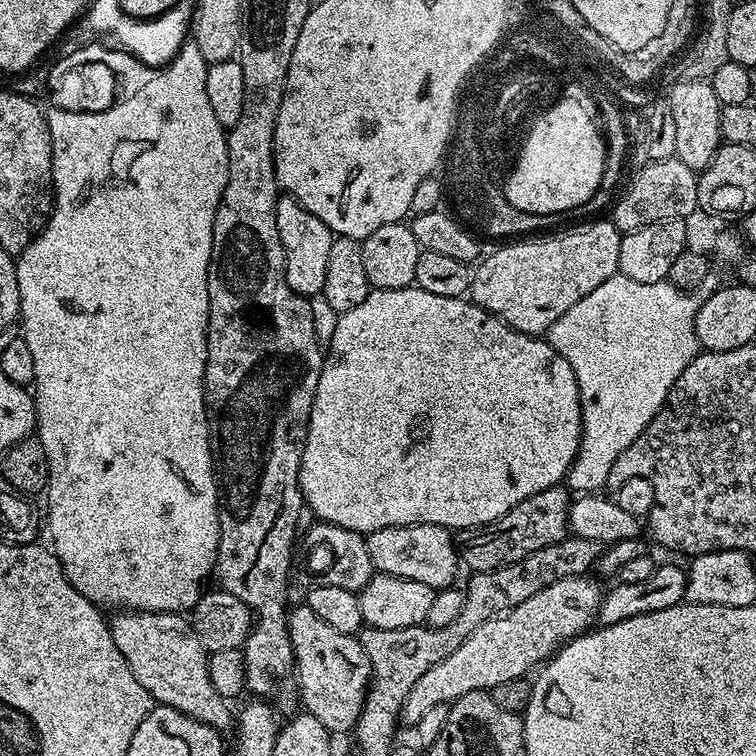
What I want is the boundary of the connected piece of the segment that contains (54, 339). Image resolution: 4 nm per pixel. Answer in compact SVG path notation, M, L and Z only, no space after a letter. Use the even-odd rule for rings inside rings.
M186 42L172 63L160 68L158 78L132 96L125 95L105 112L76 113L53 107L47 118L52 139L54 207L40 235L15 257L20 291L18 320L21 325L24 323L22 339L30 346L30 354L34 354L34 432L46 450L48 463L46 497L48 532L52 535L50 548L60 559L66 578L78 594L97 606L113 604L116 610L179 613L191 610L200 601L204 579L216 566L220 505L204 409L204 368L208 364L208 267L212 257L212 223L226 190L228 138L206 95L208 65L198 46Z

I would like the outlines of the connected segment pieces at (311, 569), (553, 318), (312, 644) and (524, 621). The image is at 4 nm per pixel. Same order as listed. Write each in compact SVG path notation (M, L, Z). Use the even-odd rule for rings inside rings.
M313 523L308 533L301 535L294 552L294 564L301 568L312 584L342 586L342 590L360 593L374 575L365 537L354 530L346 530L337 524Z
M604 218L585 228L560 232L553 240L528 238L523 241L525 244L505 243L508 244L505 248L490 253L488 257L485 255L475 265L470 299L514 330L527 336L543 337L548 328L554 326L570 306L574 306L574 302L586 298L590 290L598 290L606 278L619 273L621 235L611 219Z
M306 606L293 607L289 611L288 629L292 652L296 656L296 679L303 707L311 716L318 718L329 733L351 733L362 714L372 679L372 667L370 658L366 658L366 650L362 650L356 636L333 630Z
M582 575L550 582L546 590L538 590L538 594L526 598L526 602L518 602L518 606L509 612L482 622L482 626L474 629L470 638L466 638L450 658L444 658L418 678L404 703L403 723L416 726L422 716L437 704L451 703L462 698L462 694L491 690L502 682L521 679L528 674L524 672L547 661L564 641L581 633L591 625L588 624L591 620L597 619L602 588L588 579L587 575Z

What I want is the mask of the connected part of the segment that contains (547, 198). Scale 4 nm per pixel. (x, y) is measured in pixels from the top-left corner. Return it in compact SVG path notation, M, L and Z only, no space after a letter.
M557 99L548 108L548 116L538 118L536 132L530 134L528 145L522 150L518 166L507 173L508 185L503 185L504 195L520 211L534 215L555 217L558 212L568 212L571 208L580 208L592 195L600 191L600 179L604 173L604 154L606 145L603 135L598 134L598 120L588 113L589 105L578 101Z

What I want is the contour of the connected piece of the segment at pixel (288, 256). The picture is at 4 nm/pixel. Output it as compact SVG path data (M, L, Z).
M287 194L277 199L276 221L278 238L284 247L284 273L290 290L305 298L321 295L326 286L326 266L334 233L326 226L326 222L322 222L322 218L314 218L314 214L306 210L306 206Z

